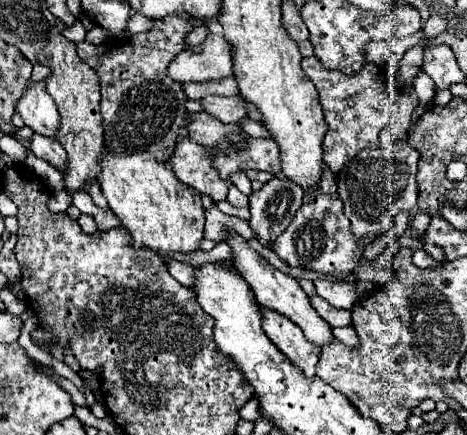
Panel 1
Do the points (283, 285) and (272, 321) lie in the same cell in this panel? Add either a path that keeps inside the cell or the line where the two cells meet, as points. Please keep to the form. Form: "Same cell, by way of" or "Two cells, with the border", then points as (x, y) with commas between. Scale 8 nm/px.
Two cells, with the border (261, 307), (273, 309), (279, 312), (279, 314), (286, 316), (301, 328), (303, 334), (313, 344), (321, 347)

